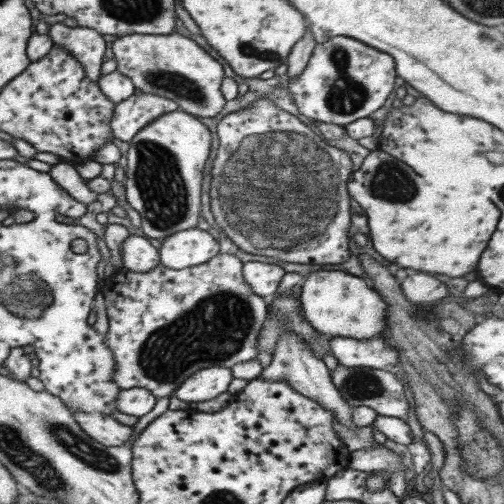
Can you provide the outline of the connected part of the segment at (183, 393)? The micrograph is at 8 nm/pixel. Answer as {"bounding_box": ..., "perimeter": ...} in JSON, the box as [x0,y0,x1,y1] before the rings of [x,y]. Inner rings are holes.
{"bounding_box":[174,366,233,402],"perimeter":[[[212,366],[192,374],[174,392],[182,402],[206,402],[228,391],[233,380],[230,368]]]}

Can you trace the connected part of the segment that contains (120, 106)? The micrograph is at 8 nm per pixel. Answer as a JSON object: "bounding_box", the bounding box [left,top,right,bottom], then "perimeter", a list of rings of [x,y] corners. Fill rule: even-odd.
{"bounding_box":[110,91,180,142],"perimeter":[[[140,91],[115,105],[110,127],[114,138],[130,142],[138,132],[158,116],[180,110],[178,103],[155,94]]]}

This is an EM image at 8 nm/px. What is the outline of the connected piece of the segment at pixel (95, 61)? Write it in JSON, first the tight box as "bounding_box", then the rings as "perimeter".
{"bounding_box":[47,22,106,82],"perimeter":[[[60,22],[50,25],[47,35],[53,45],[62,45],[82,63],[88,79],[99,82],[100,68],[106,54],[106,42],[102,35],[90,28],[69,28]]]}

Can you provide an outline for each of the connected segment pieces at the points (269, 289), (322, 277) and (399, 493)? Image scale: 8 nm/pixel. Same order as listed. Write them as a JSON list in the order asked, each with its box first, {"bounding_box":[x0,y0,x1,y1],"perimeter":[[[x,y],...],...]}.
[{"bounding_box":[242,261,287,299],"perimeter":[[[258,261],[245,262],[242,270],[244,281],[252,287],[252,291],[267,299],[276,293],[282,276],[287,273],[278,265]]]},{"bounding_box":[299,270,386,340],"perimeter":[[[314,270],[304,282],[299,299],[305,317],[322,334],[354,340],[382,339],[386,334],[386,302],[358,275],[342,270]]]},{"bounding_box":[348,445,406,500],"perimeter":[[[384,445],[378,447],[362,448],[359,451],[349,453],[348,468],[371,474],[378,470],[386,470],[389,479],[387,488],[398,498],[404,500],[406,492],[406,467],[402,464],[400,456]]]}]

